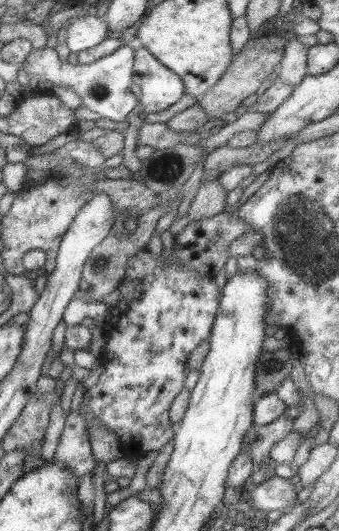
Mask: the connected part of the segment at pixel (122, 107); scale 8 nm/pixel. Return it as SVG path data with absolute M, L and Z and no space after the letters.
M122 43L113 52L99 57L88 65L71 65L67 60L60 60L54 48L48 46L44 46L44 48L33 47L25 59L20 69L26 72L35 87L38 88L42 85L42 82L48 81L51 86L71 89L73 93L78 95L81 106L97 113L101 118L106 118L112 122L122 122L130 111L135 110L139 103L137 98L129 91L129 86L133 83L131 76L134 49L126 43Z

